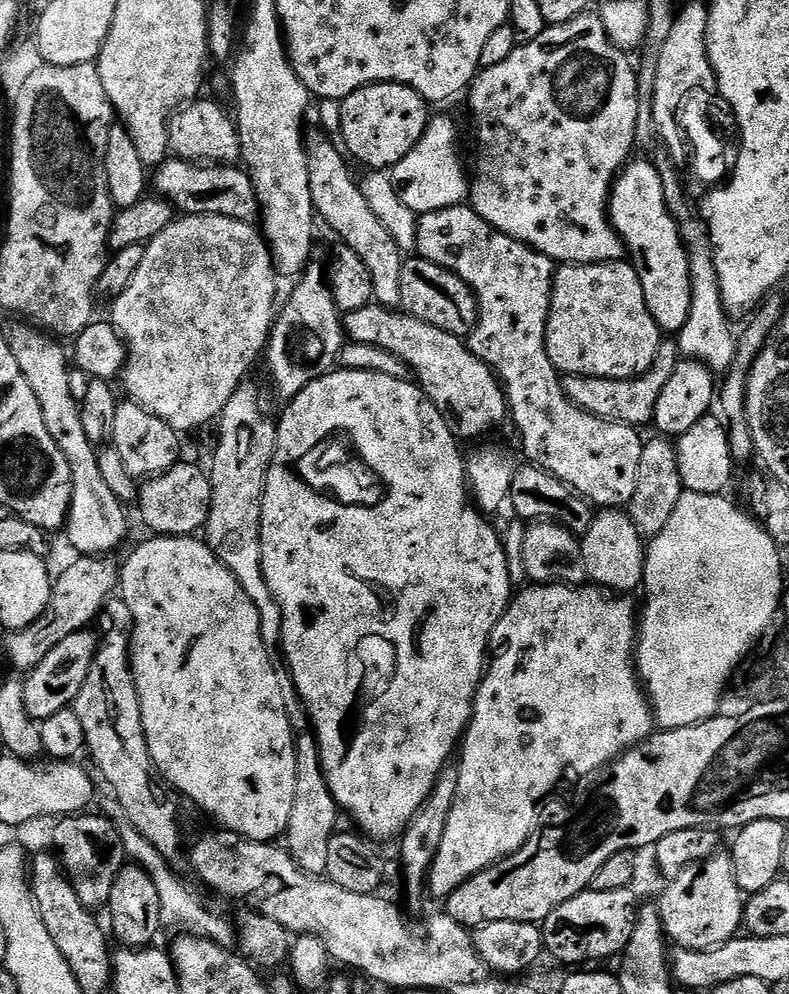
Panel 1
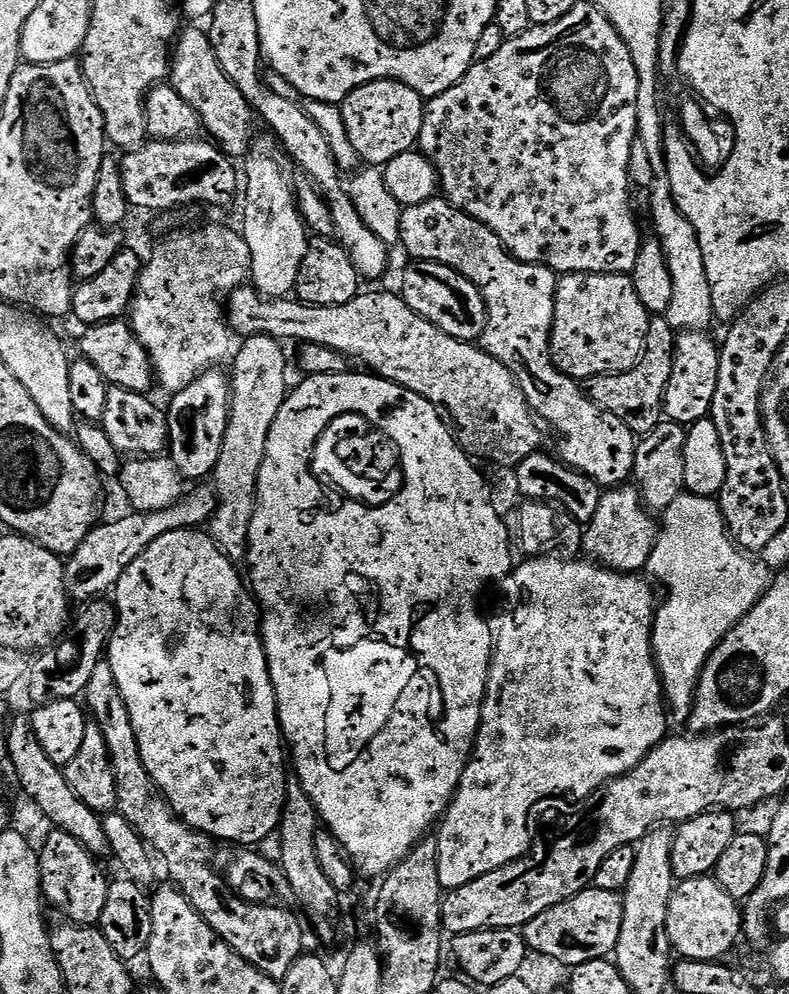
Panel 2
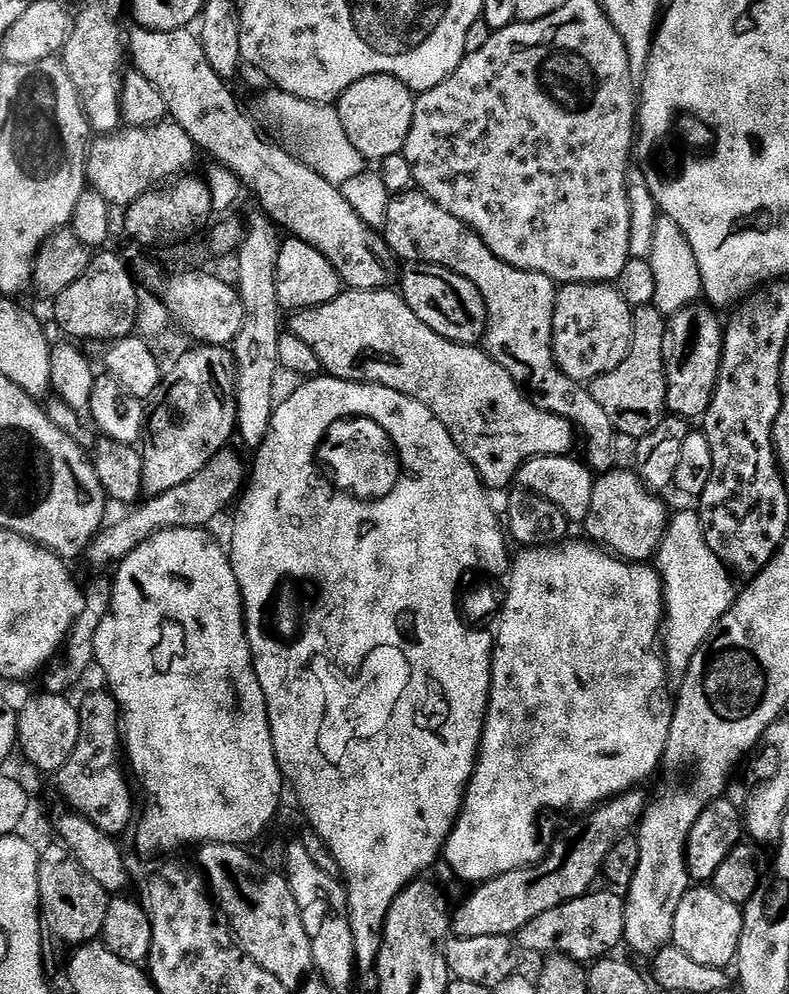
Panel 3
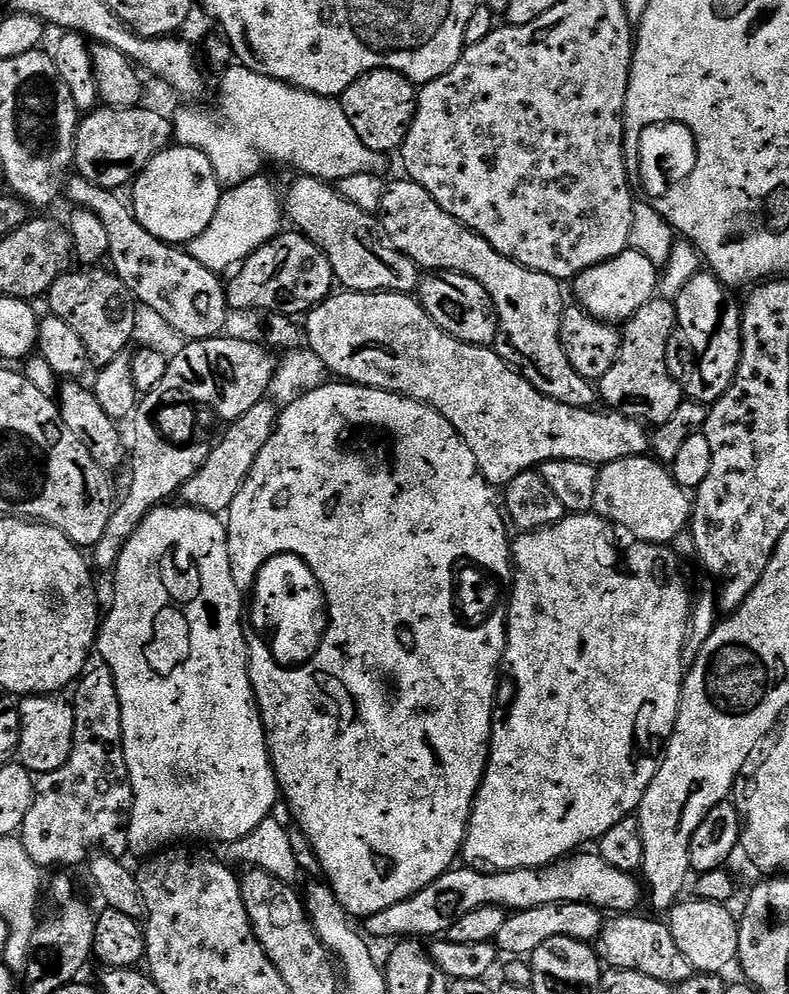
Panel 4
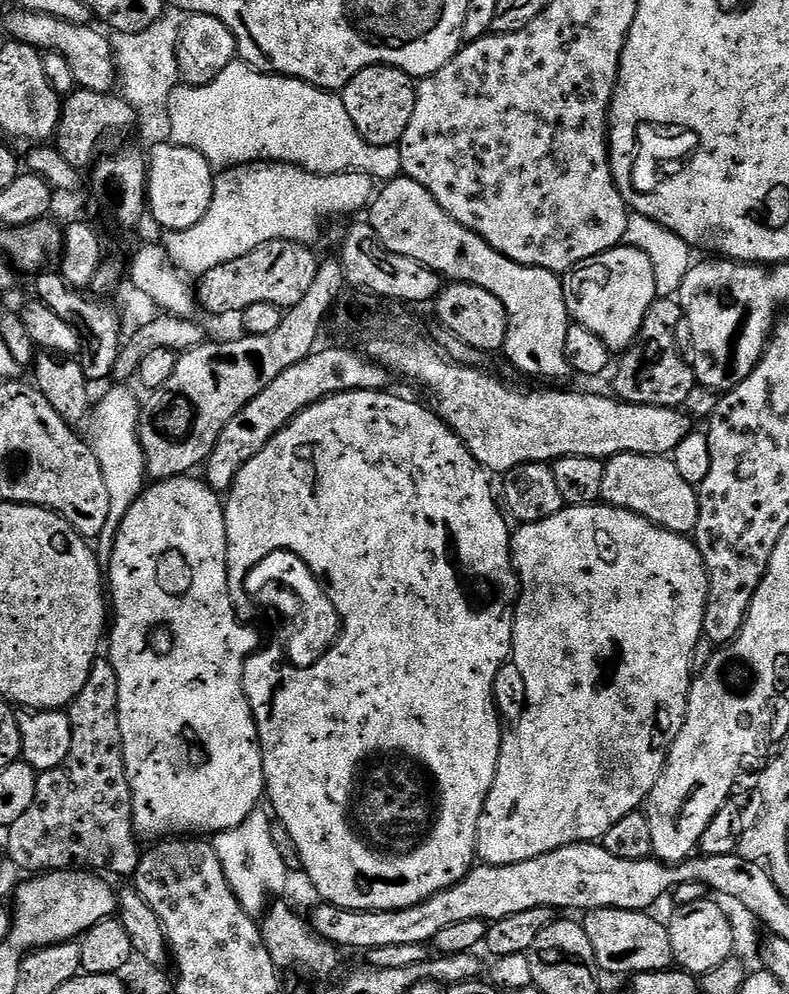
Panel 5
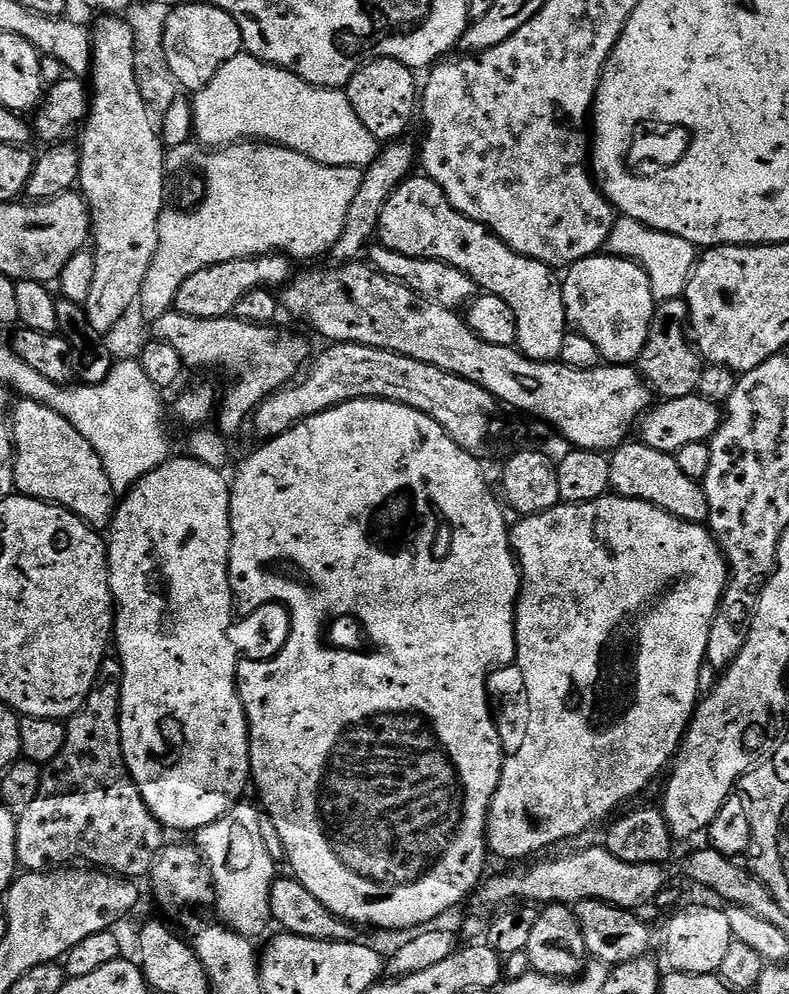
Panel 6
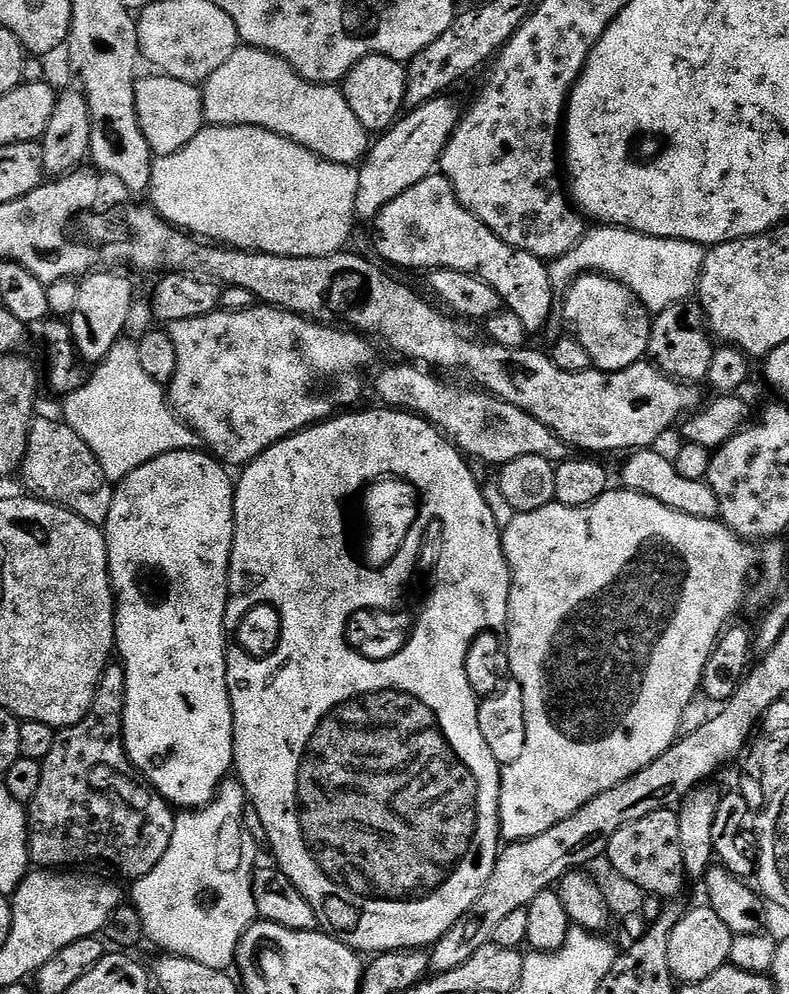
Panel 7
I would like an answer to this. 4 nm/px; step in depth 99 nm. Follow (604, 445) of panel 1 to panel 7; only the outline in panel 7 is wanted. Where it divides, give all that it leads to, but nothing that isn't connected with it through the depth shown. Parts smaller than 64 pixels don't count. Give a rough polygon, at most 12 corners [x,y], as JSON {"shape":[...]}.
{"shape":[[422,178],[376,216],[385,265],[462,270],[530,334],[553,319],[548,264]]}

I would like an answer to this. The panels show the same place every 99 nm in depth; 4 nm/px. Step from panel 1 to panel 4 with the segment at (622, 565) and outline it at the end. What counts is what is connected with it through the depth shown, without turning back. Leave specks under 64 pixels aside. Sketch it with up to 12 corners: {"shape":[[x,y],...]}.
{"shape":[[651,455],[598,471],[592,512],[665,546],[693,497]]}

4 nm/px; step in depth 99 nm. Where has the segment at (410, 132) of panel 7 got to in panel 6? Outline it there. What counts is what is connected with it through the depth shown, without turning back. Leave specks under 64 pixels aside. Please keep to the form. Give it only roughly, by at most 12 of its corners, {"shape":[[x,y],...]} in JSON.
{"shape":[[388,142],[363,169],[333,265],[351,264],[376,236],[382,206],[414,168],[414,148]]}

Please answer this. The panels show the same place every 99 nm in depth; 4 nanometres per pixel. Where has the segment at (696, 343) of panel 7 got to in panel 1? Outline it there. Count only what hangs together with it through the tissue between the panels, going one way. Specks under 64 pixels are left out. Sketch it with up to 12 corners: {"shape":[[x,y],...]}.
{"shape":[[661,343],[631,380],[565,375],[569,403],[615,424],[648,424],[678,363]]}

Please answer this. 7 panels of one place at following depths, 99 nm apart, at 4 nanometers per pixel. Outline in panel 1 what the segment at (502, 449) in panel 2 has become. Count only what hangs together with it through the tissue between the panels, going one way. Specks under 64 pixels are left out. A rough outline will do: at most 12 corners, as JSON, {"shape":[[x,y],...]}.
{"shape":[[379,306],[347,313],[351,343],[413,372],[462,439],[506,420],[495,373],[459,335]]}

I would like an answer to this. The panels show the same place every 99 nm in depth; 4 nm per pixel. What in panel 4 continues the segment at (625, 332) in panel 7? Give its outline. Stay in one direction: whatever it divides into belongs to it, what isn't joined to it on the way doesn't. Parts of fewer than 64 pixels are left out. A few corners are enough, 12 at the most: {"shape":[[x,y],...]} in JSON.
{"shape":[[629,250],[578,274],[575,303],[620,326],[657,295],[658,265]]}

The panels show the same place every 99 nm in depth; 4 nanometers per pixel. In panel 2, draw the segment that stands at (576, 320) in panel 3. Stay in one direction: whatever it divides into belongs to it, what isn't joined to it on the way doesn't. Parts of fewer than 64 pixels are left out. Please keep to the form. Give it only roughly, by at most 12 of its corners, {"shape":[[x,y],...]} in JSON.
{"shape":[[628,274],[556,282],[552,360],[577,382],[644,357]]}

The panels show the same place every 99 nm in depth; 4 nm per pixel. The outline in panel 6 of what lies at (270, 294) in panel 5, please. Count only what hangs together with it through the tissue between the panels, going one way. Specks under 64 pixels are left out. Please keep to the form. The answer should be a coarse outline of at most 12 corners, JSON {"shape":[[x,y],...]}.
{"shape":[[283,254],[247,256],[198,270],[178,286],[175,311],[232,316],[250,290],[293,275]]}

